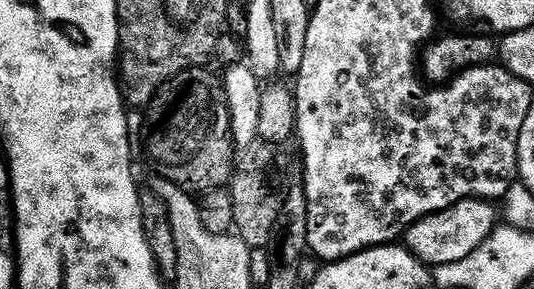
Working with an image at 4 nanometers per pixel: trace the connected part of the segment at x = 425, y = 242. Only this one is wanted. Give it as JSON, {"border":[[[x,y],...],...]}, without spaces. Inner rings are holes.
{"border":[[[486,199],[461,201],[444,211],[433,213],[431,217],[414,222],[405,230],[405,248],[430,267],[468,259],[468,255],[472,255],[472,251],[476,251],[476,247],[480,247],[480,243],[484,243],[484,239],[488,239],[499,224],[498,217],[490,205],[493,204]]]}

